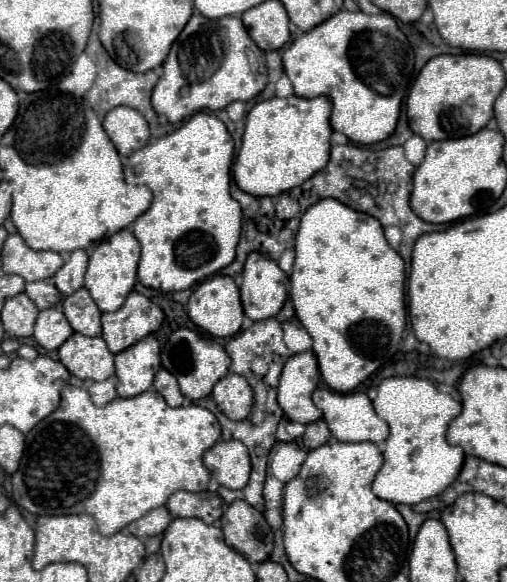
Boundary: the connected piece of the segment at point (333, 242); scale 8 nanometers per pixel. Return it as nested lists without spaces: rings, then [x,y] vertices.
[[[320,199],[304,211],[294,249],[296,263],[289,277],[289,297],[301,325],[296,319],[282,323],[284,341],[292,353],[312,349],[318,357],[318,367],[324,383],[338,393],[348,393],[356,389],[364,379],[368,379],[378,367],[388,363],[398,351],[398,343],[406,325],[404,259],[388,245],[378,219],[368,213],[354,211],[352,207],[342,205],[336,199]]]

